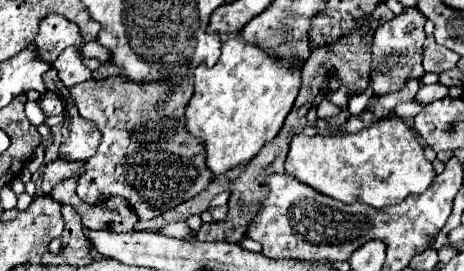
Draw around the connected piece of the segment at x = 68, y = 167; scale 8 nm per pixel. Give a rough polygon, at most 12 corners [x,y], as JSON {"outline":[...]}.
{"outline":[[65,159],[43,165],[41,191],[51,189],[73,175],[83,175],[81,161]]}

